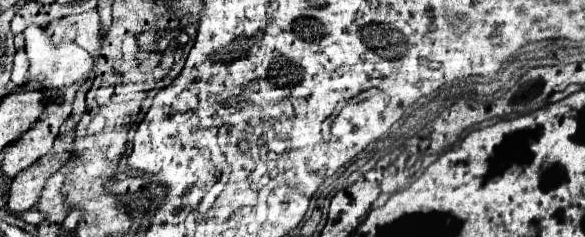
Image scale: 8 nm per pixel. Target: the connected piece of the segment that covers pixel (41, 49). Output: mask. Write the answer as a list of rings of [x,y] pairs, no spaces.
[[[29,26],[25,32],[25,52],[29,56],[31,68],[29,68],[29,86],[45,86],[47,90],[53,88],[65,88],[71,86],[75,82],[79,82],[83,76],[87,76],[93,66],[95,66],[95,56],[89,54],[87,50],[83,50],[81,46],[77,46],[73,40],[63,40],[59,44],[53,44],[45,32],[45,28],[41,26]]]

